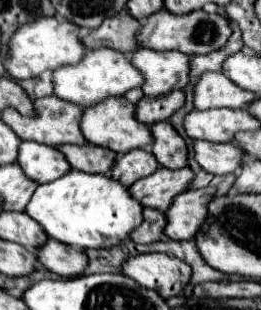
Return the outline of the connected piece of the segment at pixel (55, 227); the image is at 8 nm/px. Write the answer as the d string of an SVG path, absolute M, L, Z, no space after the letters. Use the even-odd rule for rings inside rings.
M69 169L63 177L39 185L25 211L43 227L43 231L51 239L57 239L65 245L73 245L75 249L113 247L121 243L131 233L131 229L135 229L143 221L141 217L143 207L129 195L129 191L123 185L119 185L119 181L113 181L109 175L91 175L77 169Z

